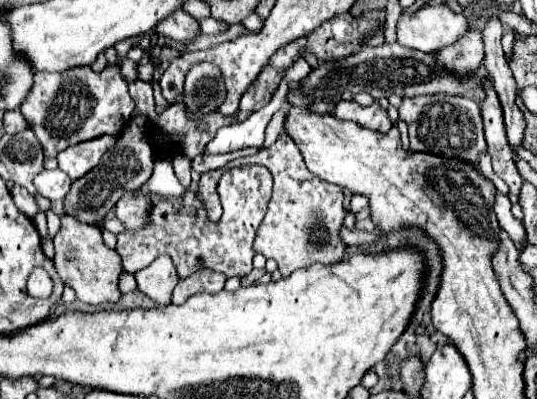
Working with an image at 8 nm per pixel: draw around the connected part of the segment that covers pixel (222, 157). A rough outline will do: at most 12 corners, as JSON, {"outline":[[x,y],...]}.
{"outline":[[244,148],[228,154],[198,154],[192,170],[204,174],[222,168],[234,158],[256,154],[258,148]]}

